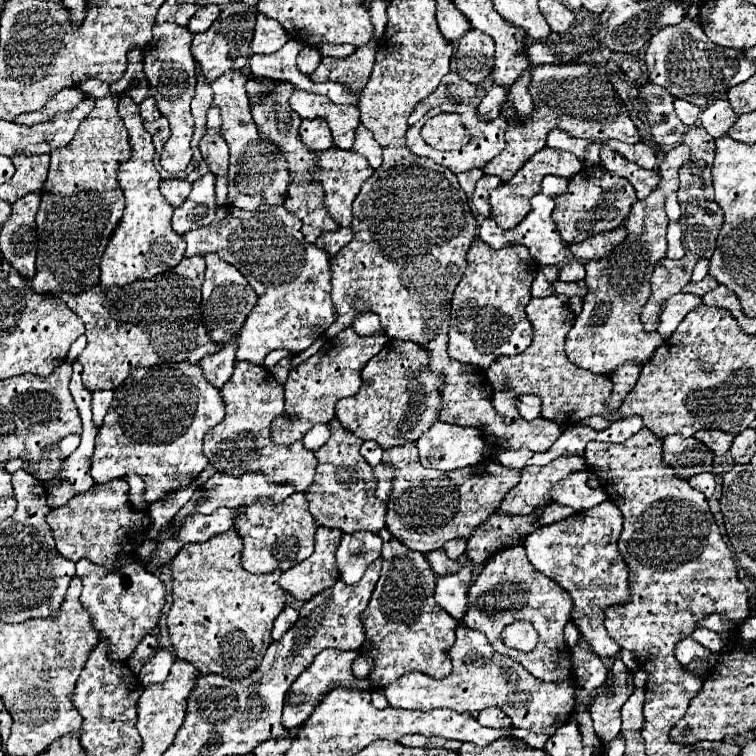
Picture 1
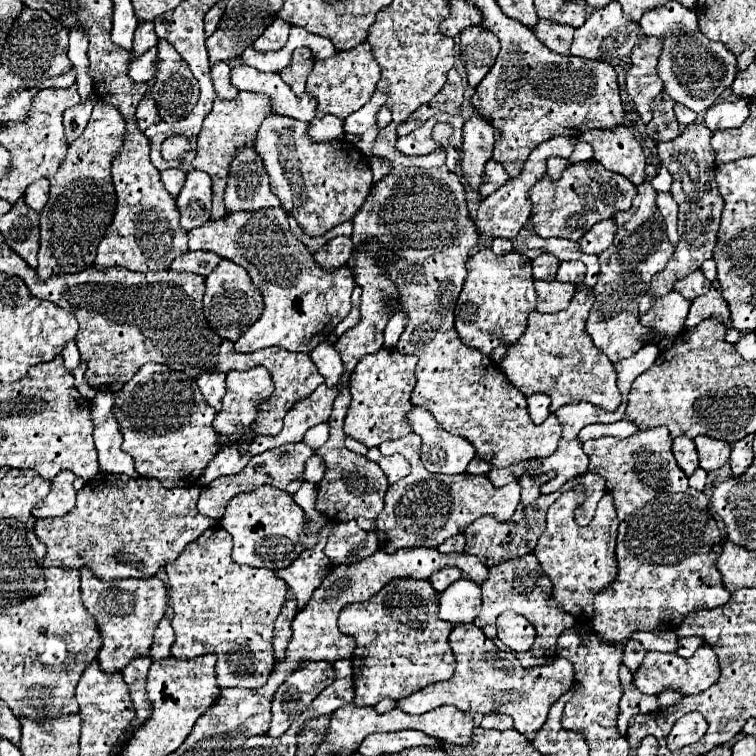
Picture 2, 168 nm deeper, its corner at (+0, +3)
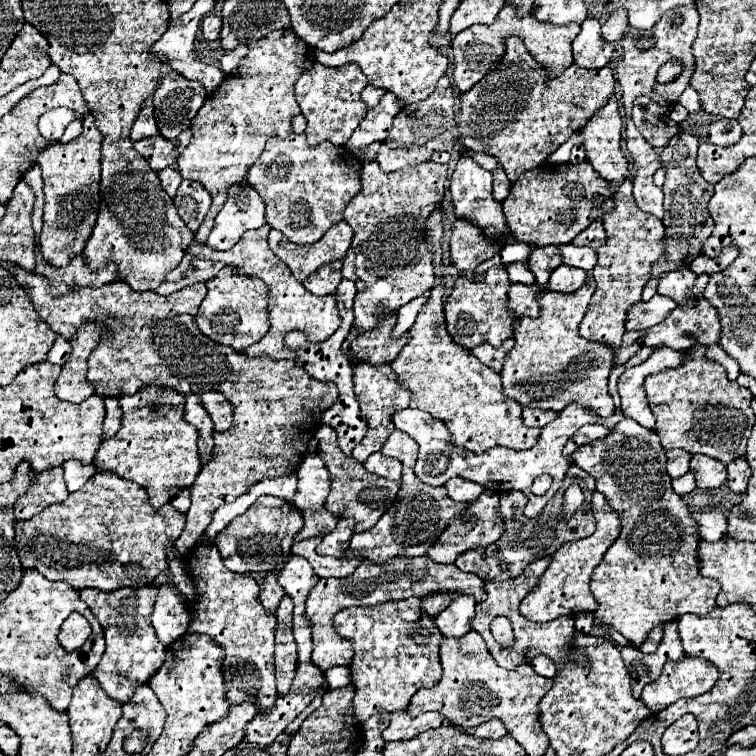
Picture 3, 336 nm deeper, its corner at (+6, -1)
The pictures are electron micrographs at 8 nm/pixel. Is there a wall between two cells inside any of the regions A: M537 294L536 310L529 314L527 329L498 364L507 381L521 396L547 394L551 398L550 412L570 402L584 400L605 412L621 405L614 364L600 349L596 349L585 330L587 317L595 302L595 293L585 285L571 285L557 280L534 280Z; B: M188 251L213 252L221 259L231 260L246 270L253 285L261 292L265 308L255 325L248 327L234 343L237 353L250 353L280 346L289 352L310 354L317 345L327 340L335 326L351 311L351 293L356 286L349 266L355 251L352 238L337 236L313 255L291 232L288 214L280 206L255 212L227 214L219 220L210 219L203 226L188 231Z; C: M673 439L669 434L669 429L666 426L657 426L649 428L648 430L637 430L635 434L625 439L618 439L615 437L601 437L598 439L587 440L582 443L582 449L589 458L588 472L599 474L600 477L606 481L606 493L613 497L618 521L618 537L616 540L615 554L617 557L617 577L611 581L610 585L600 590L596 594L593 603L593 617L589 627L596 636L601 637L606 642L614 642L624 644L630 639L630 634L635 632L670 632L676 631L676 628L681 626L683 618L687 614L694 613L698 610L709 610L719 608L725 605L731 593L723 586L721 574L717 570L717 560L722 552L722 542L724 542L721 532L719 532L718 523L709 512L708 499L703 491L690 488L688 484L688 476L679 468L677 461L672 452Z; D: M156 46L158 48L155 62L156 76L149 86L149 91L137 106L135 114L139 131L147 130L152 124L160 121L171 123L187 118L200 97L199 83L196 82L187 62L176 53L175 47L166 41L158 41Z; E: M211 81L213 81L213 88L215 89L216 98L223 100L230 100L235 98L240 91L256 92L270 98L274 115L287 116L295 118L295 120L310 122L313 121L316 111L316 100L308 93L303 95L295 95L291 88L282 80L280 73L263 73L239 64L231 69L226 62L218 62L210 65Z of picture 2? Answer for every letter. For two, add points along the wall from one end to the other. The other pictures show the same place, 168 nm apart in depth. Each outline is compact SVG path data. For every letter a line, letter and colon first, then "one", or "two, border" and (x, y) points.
A: two, border (576, 287), (572, 298), (565, 308), (550, 313), (536, 310)
B: two, border (313, 255), (312, 258), (320, 266), (328, 270), (336, 269), (345, 264), (348, 265)
C: one
D: two, border (149, 90), (155, 105), (161, 120)
E: two, border (232, 69), (229, 72), (230, 81), (240, 90)

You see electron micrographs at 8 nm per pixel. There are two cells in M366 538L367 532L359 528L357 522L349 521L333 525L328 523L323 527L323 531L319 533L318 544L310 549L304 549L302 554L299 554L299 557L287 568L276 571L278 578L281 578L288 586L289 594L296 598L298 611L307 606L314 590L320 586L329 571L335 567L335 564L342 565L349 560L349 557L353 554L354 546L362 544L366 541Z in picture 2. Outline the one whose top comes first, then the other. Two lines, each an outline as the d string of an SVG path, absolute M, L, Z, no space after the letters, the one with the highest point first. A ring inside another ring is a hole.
M349 521L333 524L329 531L324 554L333 564L342 565L353 554L354 546L366 541L367 532L357 525L357 522Z
M331 523L326 524L323 531L319 533L318 544L310 549L304 549L287 568L276 571L278 578L288 586L289 594L296 598L298 611L307 606L314 590L335 567L335 564L324 554L331 528Z

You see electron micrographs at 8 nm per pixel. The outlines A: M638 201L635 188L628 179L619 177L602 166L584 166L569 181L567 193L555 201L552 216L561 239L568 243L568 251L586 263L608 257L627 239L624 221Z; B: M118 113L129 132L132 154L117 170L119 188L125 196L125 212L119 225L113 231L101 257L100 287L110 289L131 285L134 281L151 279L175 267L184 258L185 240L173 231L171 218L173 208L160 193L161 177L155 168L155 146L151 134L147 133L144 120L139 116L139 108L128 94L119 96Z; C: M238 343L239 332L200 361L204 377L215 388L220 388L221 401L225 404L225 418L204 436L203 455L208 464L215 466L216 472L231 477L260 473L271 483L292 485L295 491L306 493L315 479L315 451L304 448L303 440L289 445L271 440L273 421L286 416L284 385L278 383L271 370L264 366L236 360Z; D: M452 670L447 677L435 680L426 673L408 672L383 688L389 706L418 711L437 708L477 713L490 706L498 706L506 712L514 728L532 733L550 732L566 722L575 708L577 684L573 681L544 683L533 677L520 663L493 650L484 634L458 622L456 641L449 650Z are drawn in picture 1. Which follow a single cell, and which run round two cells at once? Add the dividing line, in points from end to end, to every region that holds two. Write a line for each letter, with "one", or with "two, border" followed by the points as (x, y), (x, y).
A: two, border (623, 225), (621, 224), (613, 230), (593, 234), (582, 241), (572, 242), (568, 245)
B: one
C: two, border (236, 360), (233, 363), (233, 370), (229, 379), (221, 388)
D: one

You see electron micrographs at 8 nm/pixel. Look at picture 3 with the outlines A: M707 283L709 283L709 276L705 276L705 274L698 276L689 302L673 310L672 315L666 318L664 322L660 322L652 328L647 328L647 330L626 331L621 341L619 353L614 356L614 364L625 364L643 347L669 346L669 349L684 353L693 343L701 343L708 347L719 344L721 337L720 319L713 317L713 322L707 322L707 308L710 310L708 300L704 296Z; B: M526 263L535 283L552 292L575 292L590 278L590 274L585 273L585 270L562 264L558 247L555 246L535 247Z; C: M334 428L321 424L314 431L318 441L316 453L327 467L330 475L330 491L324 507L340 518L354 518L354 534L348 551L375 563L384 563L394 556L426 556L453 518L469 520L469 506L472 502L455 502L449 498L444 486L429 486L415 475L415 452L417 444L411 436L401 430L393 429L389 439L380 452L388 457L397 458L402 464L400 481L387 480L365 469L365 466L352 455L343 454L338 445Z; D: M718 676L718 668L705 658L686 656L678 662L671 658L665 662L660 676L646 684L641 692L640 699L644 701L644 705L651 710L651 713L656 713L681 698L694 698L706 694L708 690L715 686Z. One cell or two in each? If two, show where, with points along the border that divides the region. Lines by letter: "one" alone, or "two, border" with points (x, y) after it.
A: one
B: two, border (561, 263), (550, 274), (545, 285), (546, 289)
C: two, border (400, 481), (392, 504), (378, 520), (368, 529), (354, 533)
D: one

